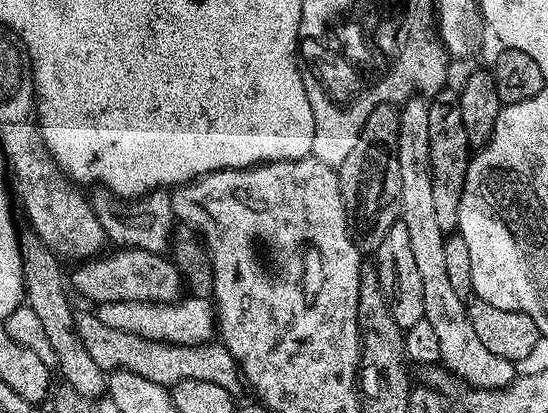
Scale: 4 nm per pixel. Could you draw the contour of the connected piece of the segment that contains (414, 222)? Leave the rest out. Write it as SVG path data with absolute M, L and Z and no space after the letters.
M411 98L399 109L398 126L398 174L402 174L402 206L400 219L404 221L410 234L410 246L414 253L414 263L422 277L424 295L424 318L434 326L438 337L441 356L439 363L453 377L461 376L472 390L499 390L508 387L518 375L513 361L490 354L478 339L474 326L470 326L468 306L465 297L454 294L454 289L446 274L444 238L446 233L438 227L434 215L430 183L430 114L428 100Z

